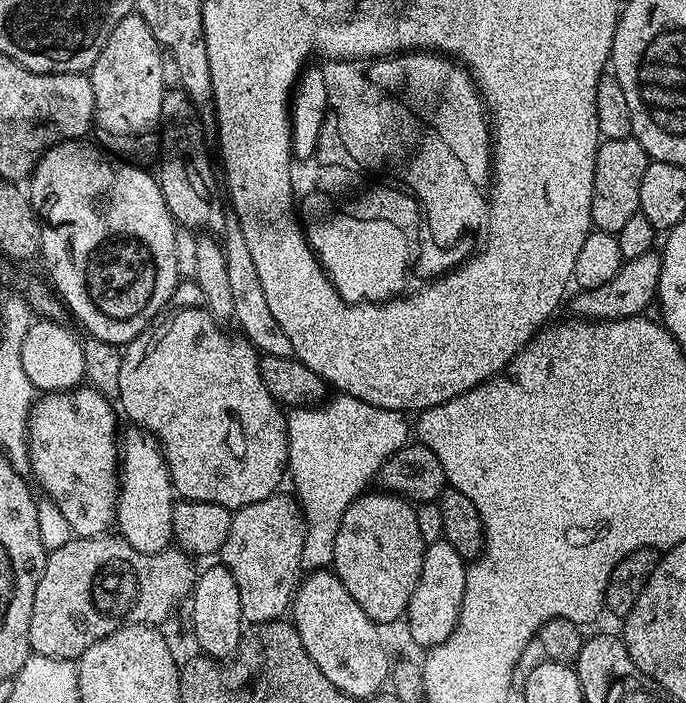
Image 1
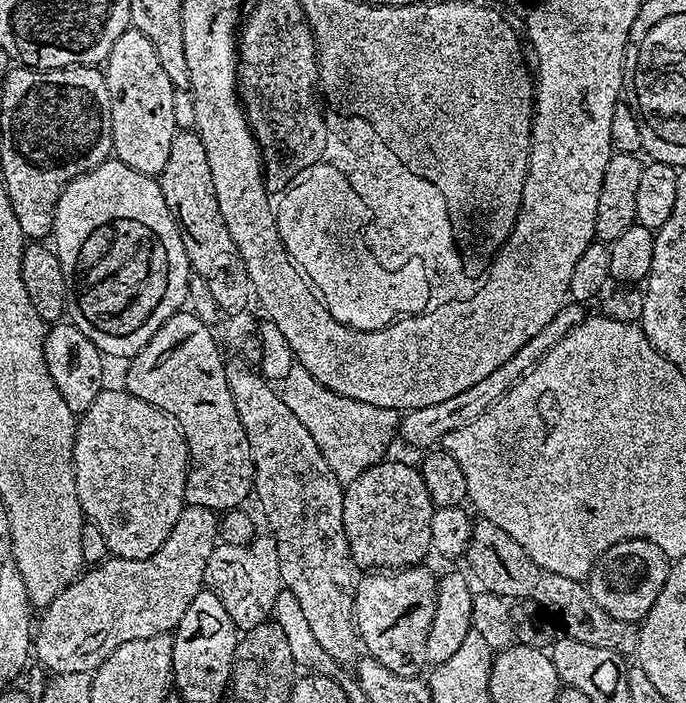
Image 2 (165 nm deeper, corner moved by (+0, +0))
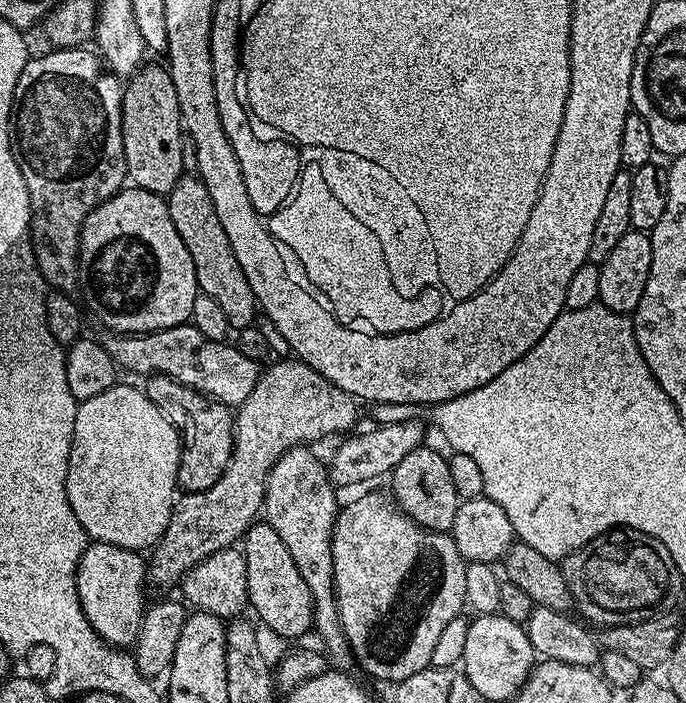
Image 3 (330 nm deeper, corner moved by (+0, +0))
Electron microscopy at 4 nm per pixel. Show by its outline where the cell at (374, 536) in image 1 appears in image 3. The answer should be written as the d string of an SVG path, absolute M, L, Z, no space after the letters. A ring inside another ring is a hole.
M429 446L416 448L390 473L392 489L390 495L405 514L426 530L451 533L454 526L454 514L458 514L461 499L458 490L454 490L454 478L450 478L450 466L445 453L435 452Z

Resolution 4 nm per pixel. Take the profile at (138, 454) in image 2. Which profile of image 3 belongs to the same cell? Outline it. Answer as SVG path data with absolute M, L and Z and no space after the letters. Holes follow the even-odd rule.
M117 382L110 390L102 390L102 394L94 394L94 398L86 398L76 405L76 417L74 418L74 434L72 435L72 445L70 446L70 458L68 459L68 469L66 470L66 498L70 498L70 510L74 510L74 518L82 522L84 532L93 541L128 548L132 552L140 552L144 548L151 549L160 543L164 537L166 526L170 522L172 509L176 507L178 499L178 466L180 465L180 450L182 447L182 436L175 424L168 420L168 416L161 408L154 406L150 398L145 394L143 387L135 388L132 384Z

